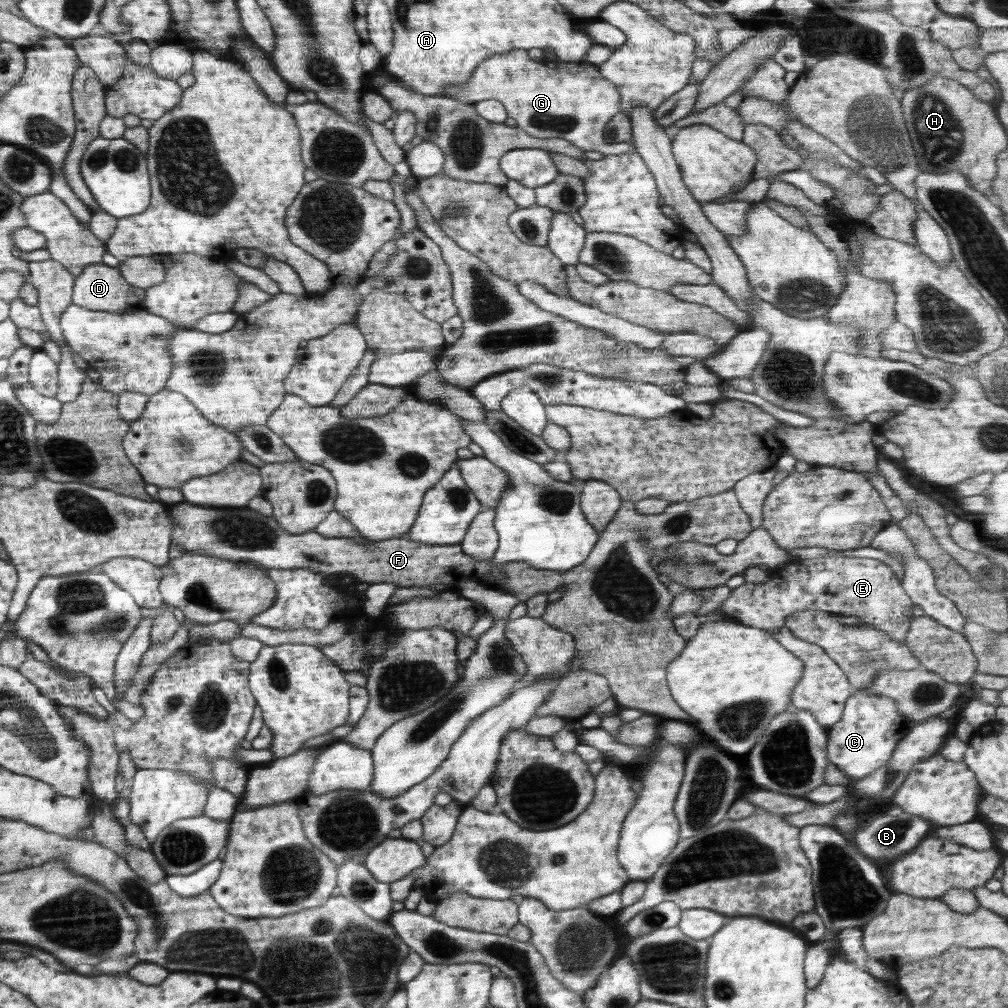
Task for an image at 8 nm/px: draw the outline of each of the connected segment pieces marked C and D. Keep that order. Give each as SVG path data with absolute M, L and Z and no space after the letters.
M856 690L844 704L843 716L835 725L827 728L827 758L826 762L830 762L846 776L850 776L853 780L864 778L870 772L874 773L881 768L894 754L896 745L900 739L910 731L912 726L908 720L903 719L897 714L896 704L885 697L872 697L865 691Z
M99 263L89 265L82 274L75 278L71 299L72 303L88 307L90 310L126 314L145 310L144 295L146 295L146 289L129 283L124 276L120 275L118 267L110 268Z

